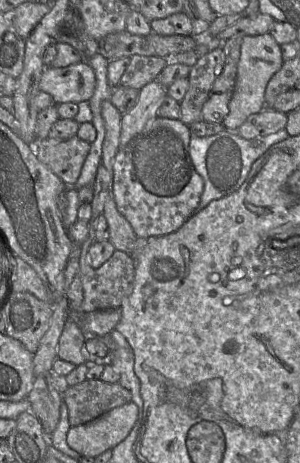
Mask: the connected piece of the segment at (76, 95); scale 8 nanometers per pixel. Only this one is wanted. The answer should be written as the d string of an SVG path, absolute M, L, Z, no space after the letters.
M87 61L61 68L46 66L39 83L39 89L53 97L54 105L89 101L95 87L95 72Z

